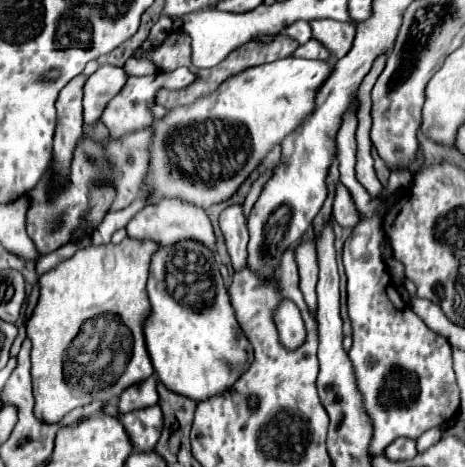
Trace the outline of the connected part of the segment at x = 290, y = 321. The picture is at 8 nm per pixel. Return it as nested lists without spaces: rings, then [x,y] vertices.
[[[288,301],[284,303],[276,313],[276,325],[278,325],[280,343],[288,350],[295,350],[306,341],[306,327],[300,315],[300,309]]]

